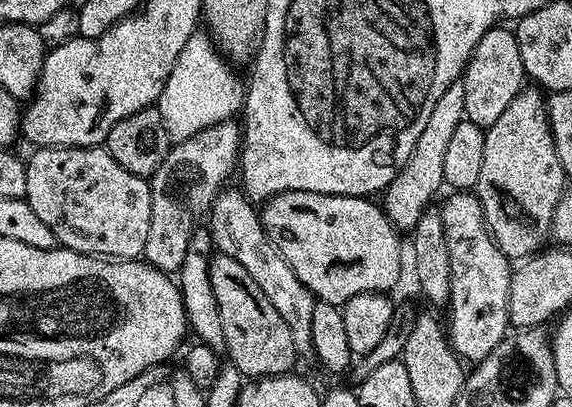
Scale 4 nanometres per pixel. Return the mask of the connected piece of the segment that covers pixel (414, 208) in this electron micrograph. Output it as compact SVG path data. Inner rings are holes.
M463 80L454 81L453 86L435 103L435 111L431 111L431 119L427 119L427 127L423 127L423 135L419 135L419 143L415 143L415 153L402 169L397 170L395 179L383 191L383 208L387 219L398 231L412 231L415 223L434 204L433 196L437 188L443 185L443 155L451 140L455 127L466 120L463 107ZM401 205L405 213L401 213Z

